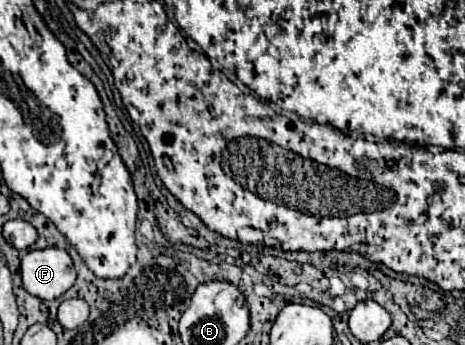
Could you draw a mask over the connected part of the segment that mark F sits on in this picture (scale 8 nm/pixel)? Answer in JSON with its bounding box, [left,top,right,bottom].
[21,247,75,301]

